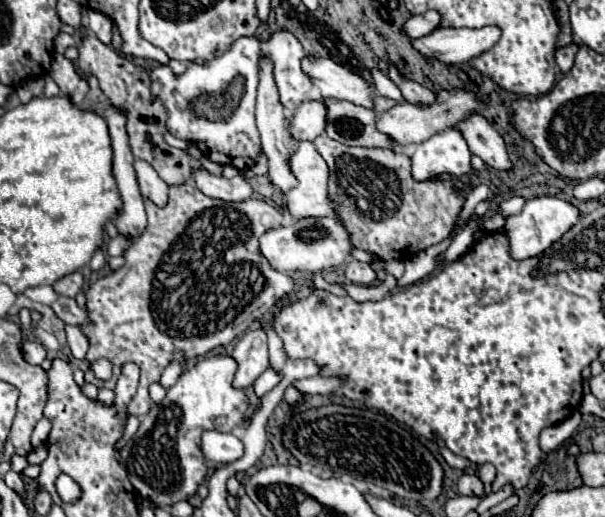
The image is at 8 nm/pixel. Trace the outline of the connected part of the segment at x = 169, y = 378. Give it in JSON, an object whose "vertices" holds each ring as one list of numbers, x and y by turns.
{"vertices":[[171,363,165,371,163,371,163,375,161,375,161,379,159,379,159,385,161,387,165,387,165,389,169,389,177,379,179,379,179,375,183,373,183,367,181,367,181,363]]}

